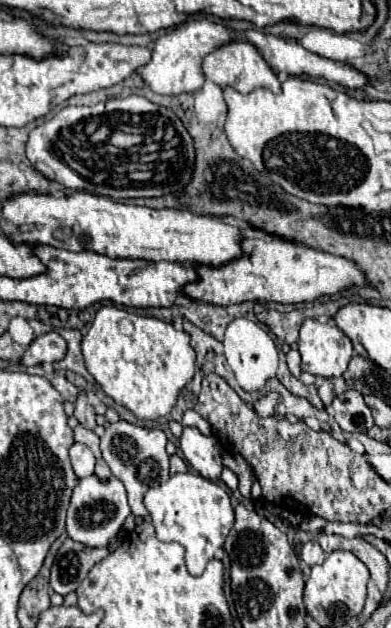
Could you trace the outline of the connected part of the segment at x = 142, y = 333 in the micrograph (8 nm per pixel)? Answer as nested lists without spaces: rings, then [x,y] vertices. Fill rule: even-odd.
[[[115,306],[97,310],[81,348],[85,364],[101,388],[141,420],[167,416],[175,406],[181,388],[195,374],[195,350],[189,344],[187,332],[177,332],[171,322],[137,316]],[[127,322],[129,328],[123,330],[123,324]]]

